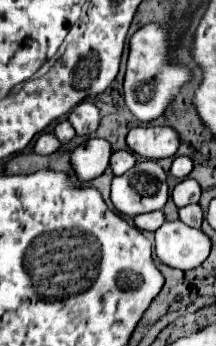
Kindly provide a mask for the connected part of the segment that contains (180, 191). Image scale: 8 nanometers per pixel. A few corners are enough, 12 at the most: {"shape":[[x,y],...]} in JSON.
{"shape":[[184,178],[172,190],[178,208],[200,200],[200,184]]}

